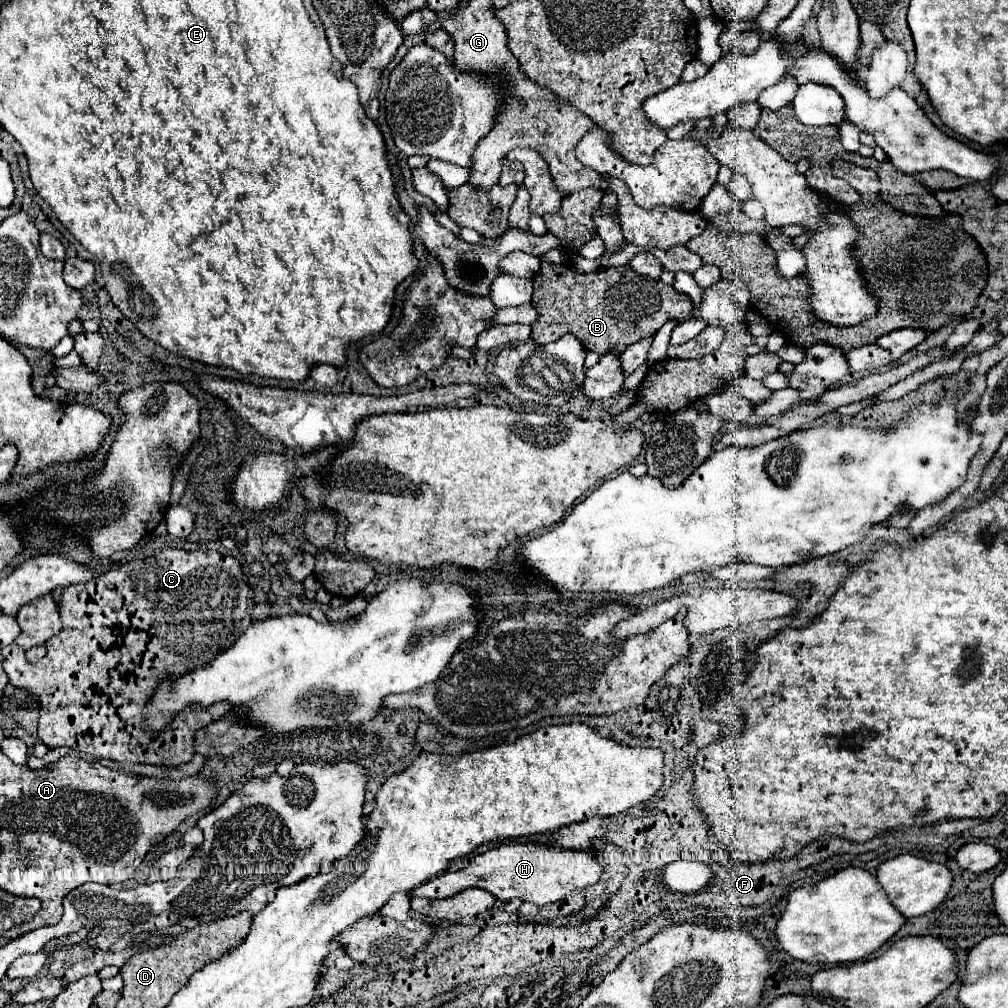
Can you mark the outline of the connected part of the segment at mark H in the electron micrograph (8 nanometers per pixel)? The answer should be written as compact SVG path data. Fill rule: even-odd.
M503 844L499 848L487 850L473 858L473 862L457 872L443 872L413 890L409 896L421 898L449 898L467 888L481 888L491 892L495 898L509 902L511 898L527 900L537 906L545 906L557 900L565 900L569 894L579 892L595 882L599 882L603 874L603 866L597 862L595 854L581 850L559 850L545 844Z

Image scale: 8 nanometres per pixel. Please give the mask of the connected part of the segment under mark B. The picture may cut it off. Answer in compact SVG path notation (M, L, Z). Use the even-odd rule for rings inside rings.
M543 260L541 272L533 278L531 304L541 314L541 318L532 324L532 338L537 344L555 342L557 338L561 338L565 334L573 334L587 350L597 352L597 354L607 354L607 350L611 350L611 348L615 348L617 352L623 352L633 342L655 334L671 318L677 318L679 322L683 322L693 316L693 306L691 306L691 300L687 298L687 294L681 294L663 282L655 282L653 278L637 274L629 264L625 264L621 268L599 268L595 272L581 274L571 264L551 264L551 262Z

